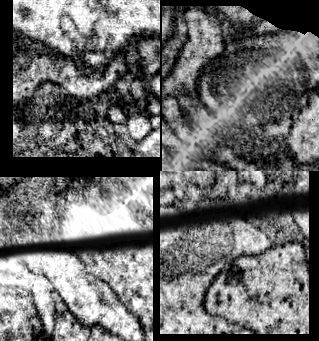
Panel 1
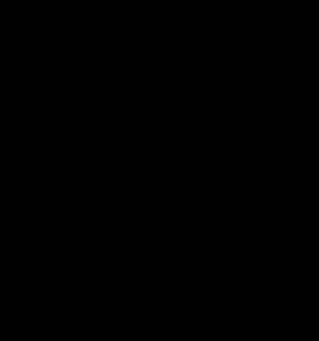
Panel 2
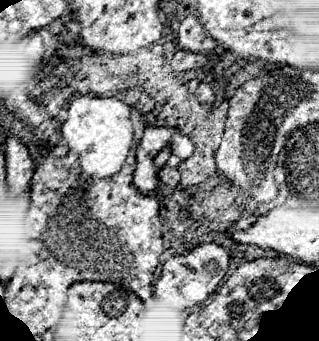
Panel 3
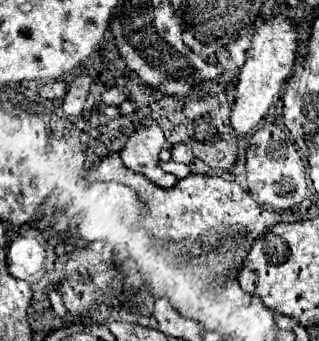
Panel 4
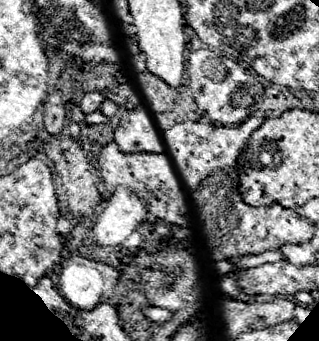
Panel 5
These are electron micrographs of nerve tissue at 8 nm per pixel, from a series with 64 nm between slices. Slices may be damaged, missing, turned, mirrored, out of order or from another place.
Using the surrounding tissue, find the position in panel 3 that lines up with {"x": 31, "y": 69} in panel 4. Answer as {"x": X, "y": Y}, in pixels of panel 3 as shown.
{"x": 206, "y": 9}

